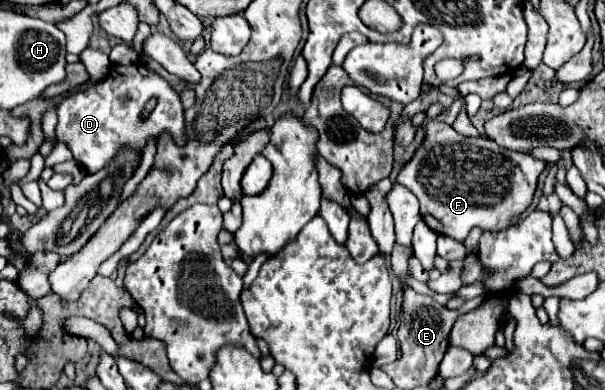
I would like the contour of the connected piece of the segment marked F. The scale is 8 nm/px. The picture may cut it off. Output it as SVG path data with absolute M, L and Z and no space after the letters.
M427 119L423 123L423 131L423 143L419 145L411 161L403 165L403 169L397 175L397 181L415 193L415 197L421 203L421 217L435 233L453 237L457 241L465 241L467 233L473 227L491 231L509 229L513 217L521 215L531 205L537 187L537 177L543 173L545 161L535 159L527 153L503 149L495 141L485 137L459 135L451 125L433 119Z

